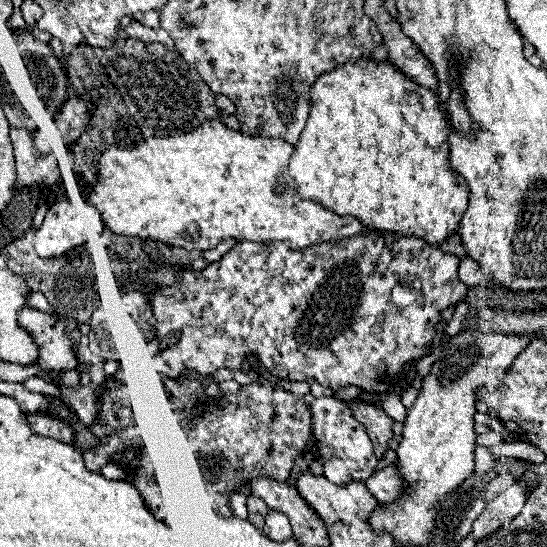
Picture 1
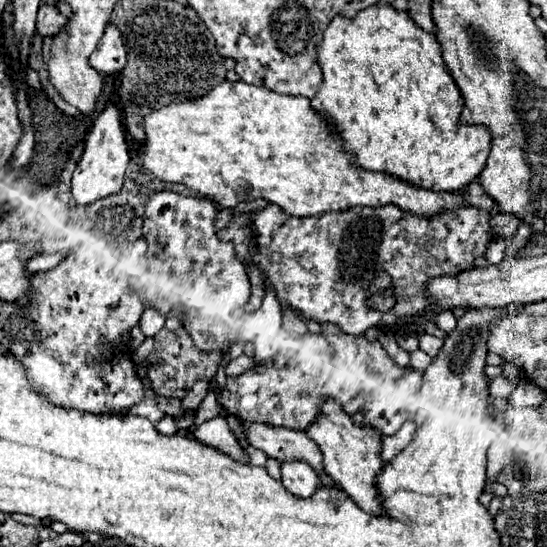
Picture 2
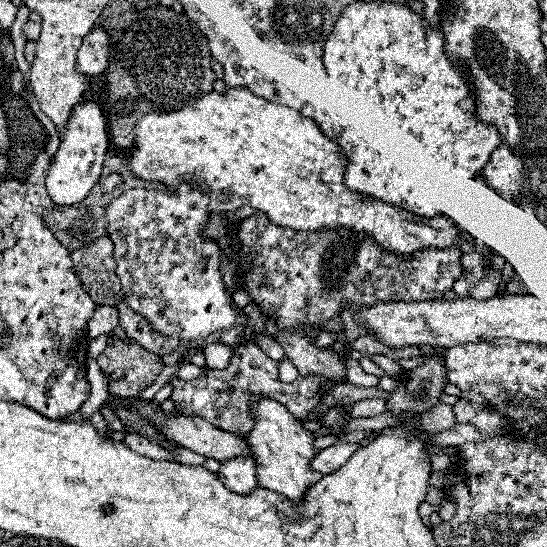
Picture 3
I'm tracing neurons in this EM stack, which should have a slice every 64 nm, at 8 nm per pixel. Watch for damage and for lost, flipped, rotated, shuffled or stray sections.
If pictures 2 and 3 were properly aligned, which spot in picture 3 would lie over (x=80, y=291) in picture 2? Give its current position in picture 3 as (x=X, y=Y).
(x=34, y=284)

